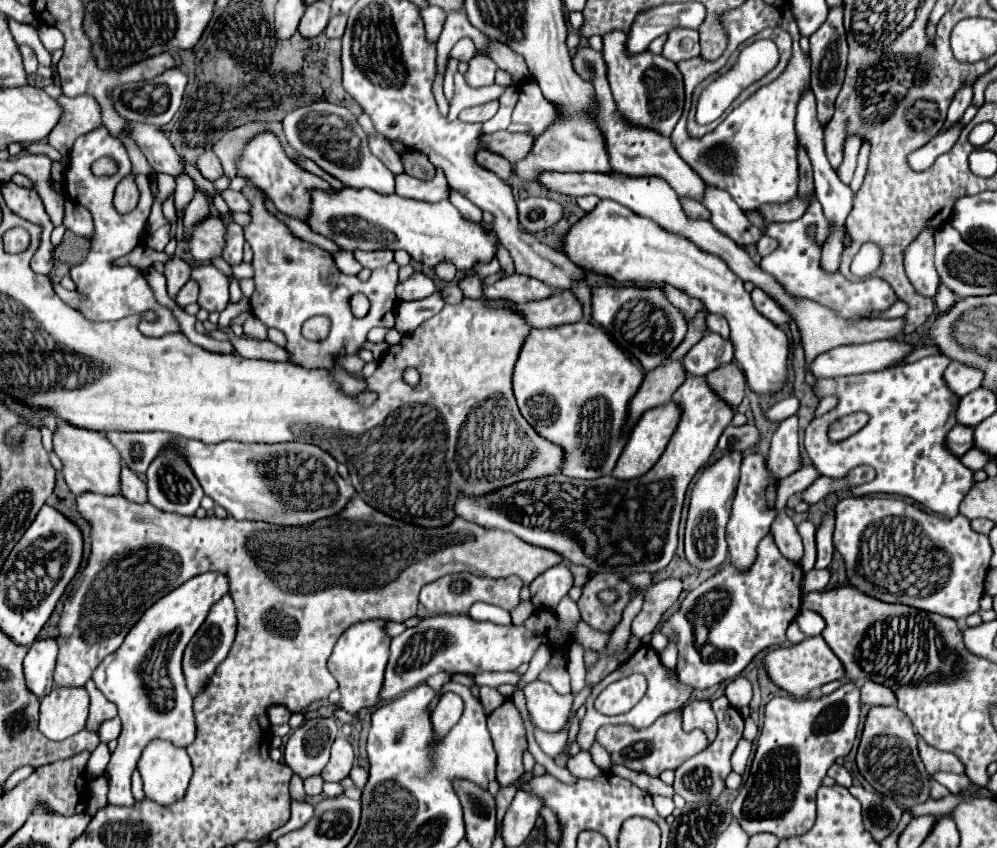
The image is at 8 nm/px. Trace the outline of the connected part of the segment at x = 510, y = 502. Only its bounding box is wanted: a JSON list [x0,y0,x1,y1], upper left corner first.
[454,376,734,574]

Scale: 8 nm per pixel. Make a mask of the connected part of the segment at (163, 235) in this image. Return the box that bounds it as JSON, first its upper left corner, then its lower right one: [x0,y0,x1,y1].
[146,222,172,252]

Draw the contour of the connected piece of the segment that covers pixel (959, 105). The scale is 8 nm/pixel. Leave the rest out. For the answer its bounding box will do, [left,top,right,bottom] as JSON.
[944,84,972,128]

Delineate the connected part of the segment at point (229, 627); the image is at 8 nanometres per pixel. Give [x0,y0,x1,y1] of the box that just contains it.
[182,596,236,698]

